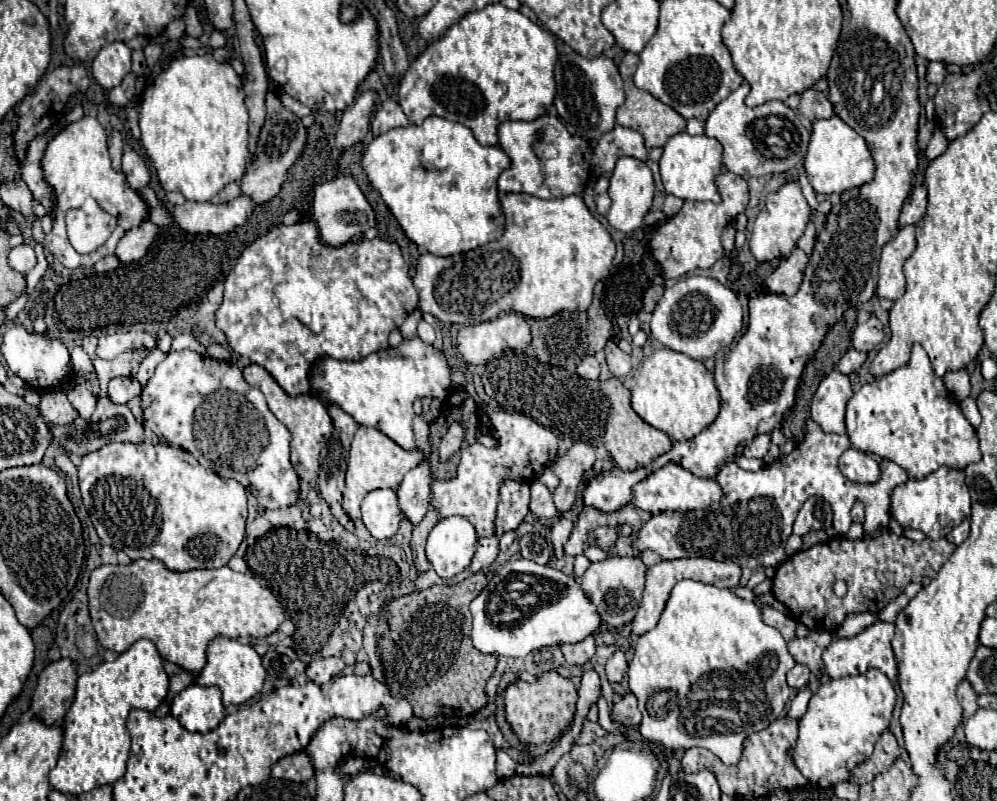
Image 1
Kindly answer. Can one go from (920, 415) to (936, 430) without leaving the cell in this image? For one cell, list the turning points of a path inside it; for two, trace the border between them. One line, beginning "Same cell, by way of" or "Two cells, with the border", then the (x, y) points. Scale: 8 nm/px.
Same cell, by way of (930, 420)

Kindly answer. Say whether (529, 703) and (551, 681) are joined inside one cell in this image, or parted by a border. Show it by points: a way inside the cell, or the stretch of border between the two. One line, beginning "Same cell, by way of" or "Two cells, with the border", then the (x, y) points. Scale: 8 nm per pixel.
Same cell, by way of (541, 694)

